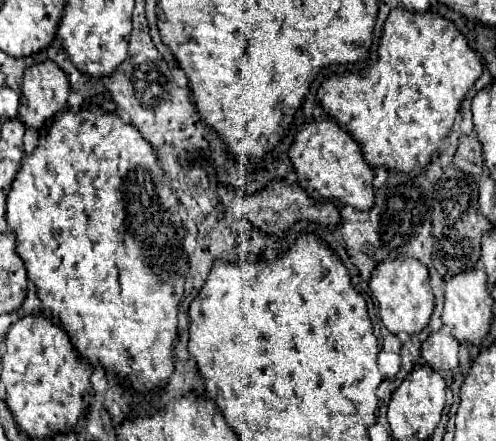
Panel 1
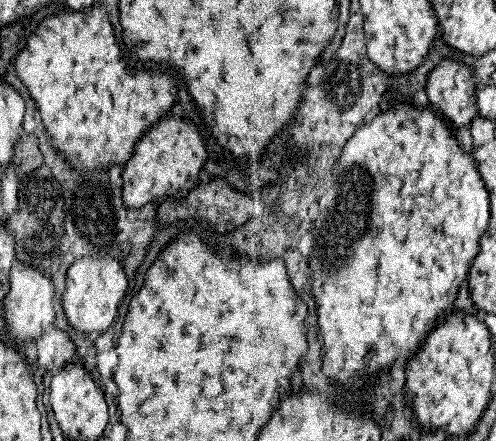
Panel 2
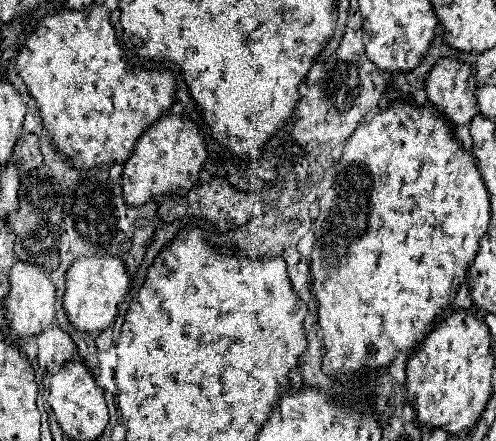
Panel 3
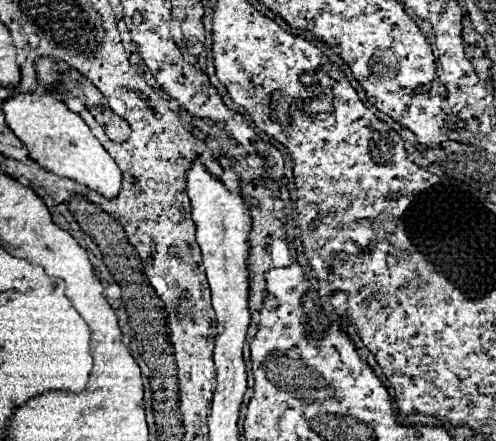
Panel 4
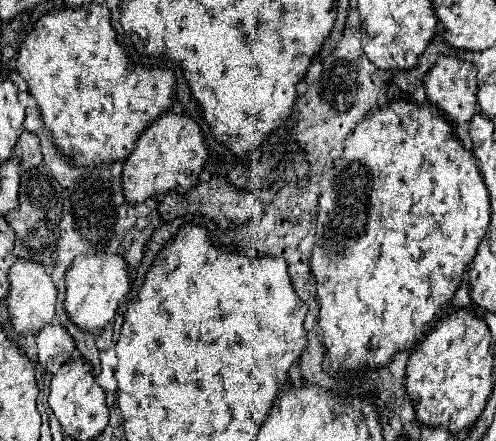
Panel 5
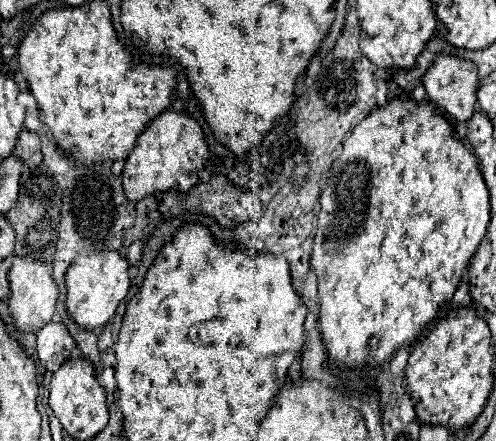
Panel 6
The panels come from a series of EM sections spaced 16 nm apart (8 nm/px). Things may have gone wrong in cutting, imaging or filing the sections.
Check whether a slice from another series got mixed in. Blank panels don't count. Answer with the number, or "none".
4

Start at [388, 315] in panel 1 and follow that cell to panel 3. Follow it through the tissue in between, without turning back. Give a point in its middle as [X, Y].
[95, 284]

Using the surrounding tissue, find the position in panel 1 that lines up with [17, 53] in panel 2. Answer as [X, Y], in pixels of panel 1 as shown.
[478, 53]

